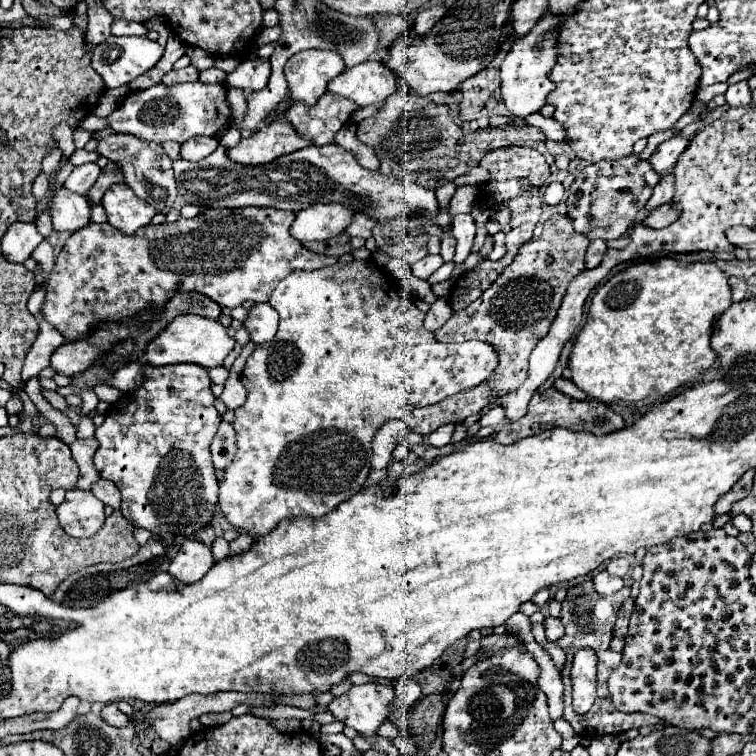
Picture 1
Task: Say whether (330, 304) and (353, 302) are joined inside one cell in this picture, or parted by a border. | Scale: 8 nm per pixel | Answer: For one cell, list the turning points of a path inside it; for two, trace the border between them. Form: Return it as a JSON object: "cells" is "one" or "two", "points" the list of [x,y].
{"cells":"one","points":[[341,302]]}

